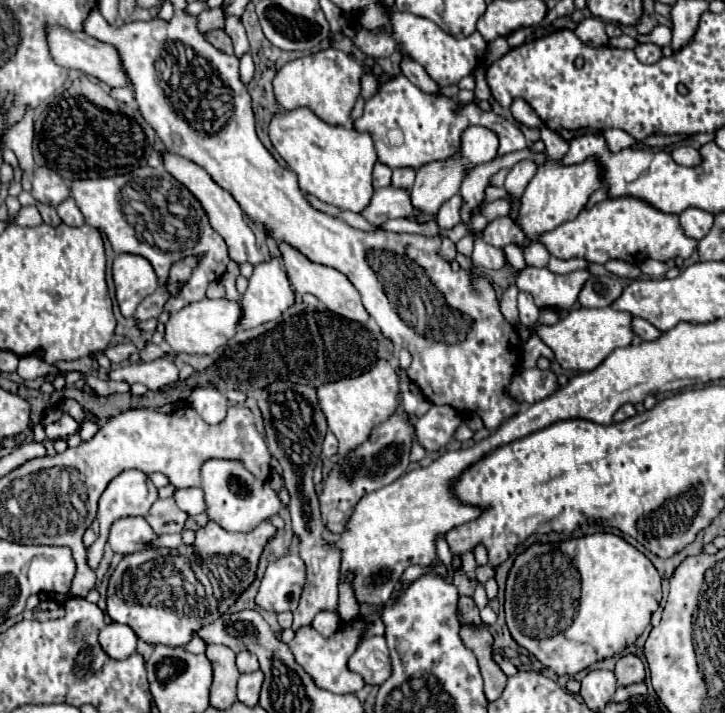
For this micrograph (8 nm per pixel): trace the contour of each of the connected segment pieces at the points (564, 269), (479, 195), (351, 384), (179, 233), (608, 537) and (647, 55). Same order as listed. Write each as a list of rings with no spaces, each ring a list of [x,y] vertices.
[[[551,257],[549,265],[547,265],[549,271],[559,273],[559,275],[571,273],[571,271],[575,271],[577,267],[587,267],[587,269],[589,269],[591,263],[589,263],[587,259],[577,259],[577,257],[573,257],[573,259],[557,259],[557,257]]]
[[[523,149],[523,151],[515,151],[503,157],[497,157],[495,161],[489,161],[487,165],[477,165],[475,169],[471,169],[463,183],[461,183],[461,197],[463,197],[463,209],[461,209],[461,219],[469,221],[471,211],[475,207],[479,207],[485,201],[485,187],[489,183],[489,179],[503,167],[511,169],[517,161],[521,159],[533,159],[537,165],[541,165],[545,161],[545,153],[533,153],[531,149]]]
[[[377,361],[373,369],[359,377],[347,377],[333,383],[325,383],[317,387],[319,407],[327,419],[329,431],[339,439],[339,455],[355,449],[355,445],[363,443],[371,427],[383,423],[397,409],[397,393],[399,393],[399,377],[397,371],[387,361]]]
[[[139,167],[135,173],[127,173],[127,177],[77,179],[71,183],[71,195],[85,221],[105,233],[115,253],[135,253],[151,261],[159,285],[167,283],[167,273],[173,261],[185,255],[203,255],[195,269],[195,277],[187,281],[179,291],[179,297],[171,297],[171,301],[165,304],[164,311],[169,314],[205,299],[207,285],[225,273],[229,263],[225,239],[211,229],[199,201],[167,171]]]
[[[595,533],[595,535],[587,535],[583,539],[571,539],[571,541],[563,541],[559,545],[533,545],[529,547],[525,553],[515,557],[515,563],[511,567],[511,573],[507,577],[507,589],[505,589],[505,615],[507,615],[507,627],[511,631],[511,637],[525,647],[531,655],[535,655],[547,669],[553,669],[557,675],[577,675],[579,671],[591,667],[597,661],[603,661],[607,657],[613,655],[621,655],[625,653],[627,645],[635,643],[637,637],[645,631],[645,627],[651,621],[651,613],[659,607],[661,601],[661,577],[655,571],[653,563],[635,547],[631,547],[625,539],[613,535],[613,533]]]
[[[649,43],[637,45],[635,55],[637,55],[637,59],[639,59],[641,63],[657,63],[657,61],[663,57],[663,55],[661,55],[661,49],[659,49],[657,45],[649,45]]]

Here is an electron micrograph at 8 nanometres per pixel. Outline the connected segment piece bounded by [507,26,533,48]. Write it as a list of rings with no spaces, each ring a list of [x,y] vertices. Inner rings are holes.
[[[525,27],[521,28],[518,31],[513,32],[507,37],[507,41],[509,43],[510,48],[517,47],[519,45],[522,45],[525,43],[527,37],[531,34],[533,31],[533,27]]]

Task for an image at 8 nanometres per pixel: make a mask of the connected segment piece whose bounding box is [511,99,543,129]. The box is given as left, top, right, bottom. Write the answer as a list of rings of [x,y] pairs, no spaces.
[[[515,99],[513,101],[511,113],[519,123],[523,123],[527,127],[537,127],[537,129],[543,127],[543,121],[537,117],[537,113],[531,109],[531,105],[527,105],[523,99]]]

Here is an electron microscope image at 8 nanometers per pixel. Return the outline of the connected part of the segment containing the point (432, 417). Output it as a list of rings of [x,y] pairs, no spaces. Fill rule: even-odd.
[[[433,405],[415,425],[417,441],[431,453],[443,449],[461,425],[461,415],[451,405]]]

